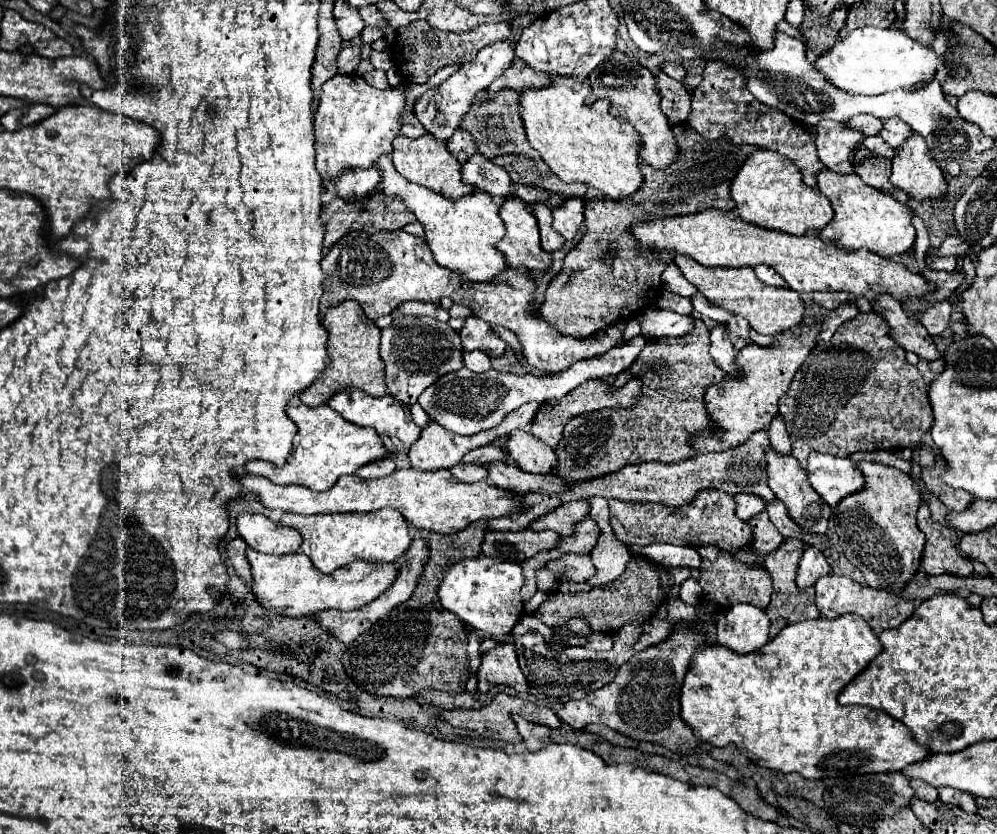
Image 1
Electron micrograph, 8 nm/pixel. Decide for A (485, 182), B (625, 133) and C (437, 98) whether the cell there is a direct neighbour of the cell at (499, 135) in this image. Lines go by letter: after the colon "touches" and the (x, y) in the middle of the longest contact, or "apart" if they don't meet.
A: touches (484, 155)
B: touches (523, 124)
C: touches (470, 106)

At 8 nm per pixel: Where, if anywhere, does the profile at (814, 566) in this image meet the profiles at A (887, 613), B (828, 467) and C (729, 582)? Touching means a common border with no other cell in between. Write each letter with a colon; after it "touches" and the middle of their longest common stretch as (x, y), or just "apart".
A: touches (821, 577)
B: apart
C: apart

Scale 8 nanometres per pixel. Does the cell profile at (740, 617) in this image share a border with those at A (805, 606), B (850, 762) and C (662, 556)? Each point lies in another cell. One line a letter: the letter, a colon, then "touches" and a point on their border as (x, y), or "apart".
A: touches (767, 615)
B: touches (739, 651)
C: apart

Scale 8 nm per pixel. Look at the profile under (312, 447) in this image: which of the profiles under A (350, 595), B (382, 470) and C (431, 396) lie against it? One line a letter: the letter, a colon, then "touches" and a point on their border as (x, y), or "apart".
A: apart
B: touches (372, 462)
C: apart

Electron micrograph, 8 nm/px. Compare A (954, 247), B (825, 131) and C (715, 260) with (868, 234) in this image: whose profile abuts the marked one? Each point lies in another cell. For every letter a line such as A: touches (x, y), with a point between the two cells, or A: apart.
A: apart
B: touches (838, 172)
C: touches (851, 250)

